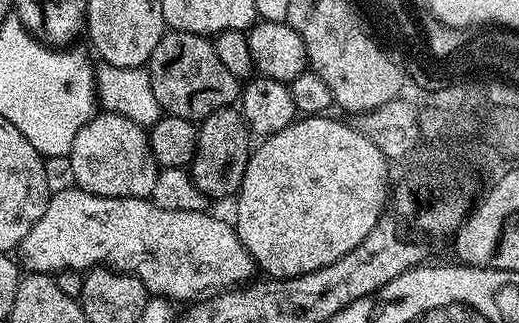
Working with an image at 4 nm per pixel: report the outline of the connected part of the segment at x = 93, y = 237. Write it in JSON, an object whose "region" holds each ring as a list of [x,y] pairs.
{"region":[[[69,187],[69,189],[60,189],[51,194],[48,198],[48,206],[38,219],[38,223],[34,223],[34,227],[30,227],[30,231],[20,240],[18,246],[19,260],[23,262],[27,268],[34,273],[46,273],[55,275],[61,271],[87,271],[100,266],[108,266],[119,272],[128,273],[148,288],[149,294],[173,299],[175,302],[197,298],[199,295],[207,294],[209,291],[220,291],[225,287],[236,287],[241,283],[247,282],[248,277],[254,270],[254,262],[252,256],[246,251],[246,247],[242,243],[242,239],[238,239],[235,228],[231,224],[228,225],[220,217],[211,217],[208,211],[170,211],[166,207],[158,207],[153,201],[147,197],[103,197],[102,195],[94,195],[87,193],[84,189]]]}

